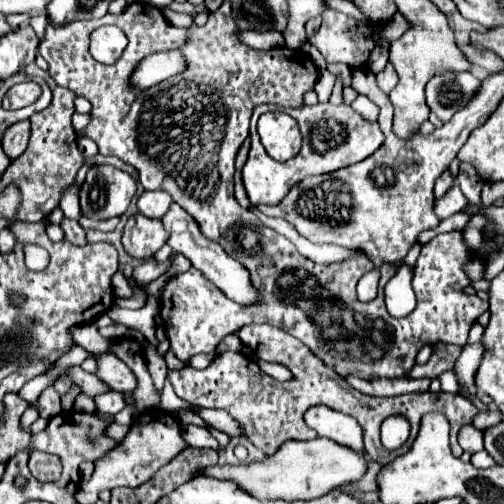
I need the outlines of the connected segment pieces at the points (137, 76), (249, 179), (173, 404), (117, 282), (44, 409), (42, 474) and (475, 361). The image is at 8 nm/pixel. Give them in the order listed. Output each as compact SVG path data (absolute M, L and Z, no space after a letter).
M161 51L145 57L135 73L131 75L131 85L137 89L149 89L185 69L185 59L179 51Z
M317 103L313 107L303 107L303 109L289 109L283 113L295 117L295 121L299 123L301 135L303 135L303 147L297 153L297 157L289 159L289 161L275 161L271 159L257 135L257 119L259 115L263 115L265 111L275 111L273 105L259 105L253 111L251 117L251 151L249 151L249 159L243 167L243 183L249 195L251 205L277 205L293 185L297 185L299 181L303 181L305 177L311 175L323 175L323 173L333 173L341 167L349 167L365 157L369 157L371 153L375 153L375 149L379 149L379 145L383 143L383 133L379 129L377 123L367 123L365 119L361 119L361 115L357 115L351 105L333 105L333 103Z
M166 378L161 395L160 409L163 411L167 411L168 413L174 413L175 411L181 409L192 411L193 407L194 406L192 404L183 401L175 394L171 382L168 378Z
M116 272L113 275L111 284L116 297L128 298L132 295L132 289L122 272Z
M47 387L41 397L37 399L37 409L39 409L39 415L45 417L45 419L51 419L55 415L61 413L61 401L59 401L59 393L55 391L55 387Z
M29 451L29 469L39 481L57 481L61 475L61 459L45 451Z
M465 345L461 355L455 361L453 371L459 383L459 395L477 395L477 387L475 387L475 371L479 367L483 355L483 345Z

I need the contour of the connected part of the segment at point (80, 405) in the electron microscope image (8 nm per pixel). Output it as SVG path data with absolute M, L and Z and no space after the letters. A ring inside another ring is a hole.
M81 393L81 395L75 399L75 411L83 411L83 413L95 411L95 399L91 399L91 397L87 397L87 395Z

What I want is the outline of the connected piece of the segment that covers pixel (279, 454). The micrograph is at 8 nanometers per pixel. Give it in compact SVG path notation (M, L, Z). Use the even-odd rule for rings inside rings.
M317 437L313 441L287 441L273 455L263 457L253 463L239 465L211 465L197 471L195 477L207 475L213 479L227 479L239 483L243 491L251 493L255 499L315 499L329 493L335 487L353 483L363 477L367 459L363 453L347 449L333 443L331 439Z

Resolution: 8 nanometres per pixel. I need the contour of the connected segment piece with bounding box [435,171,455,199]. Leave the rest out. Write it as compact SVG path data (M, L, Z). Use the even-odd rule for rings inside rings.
M445 171L439 179L437 179L437 183L435 183L435 197L439 199L439 197L443 197L445 195L445 191L453 185L455 181L451 179L451 175L449 175L449 171Z

